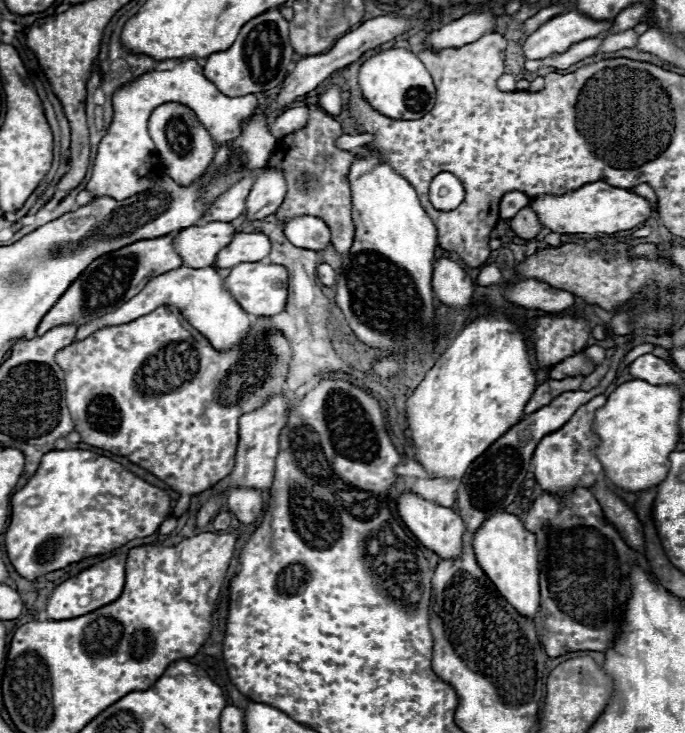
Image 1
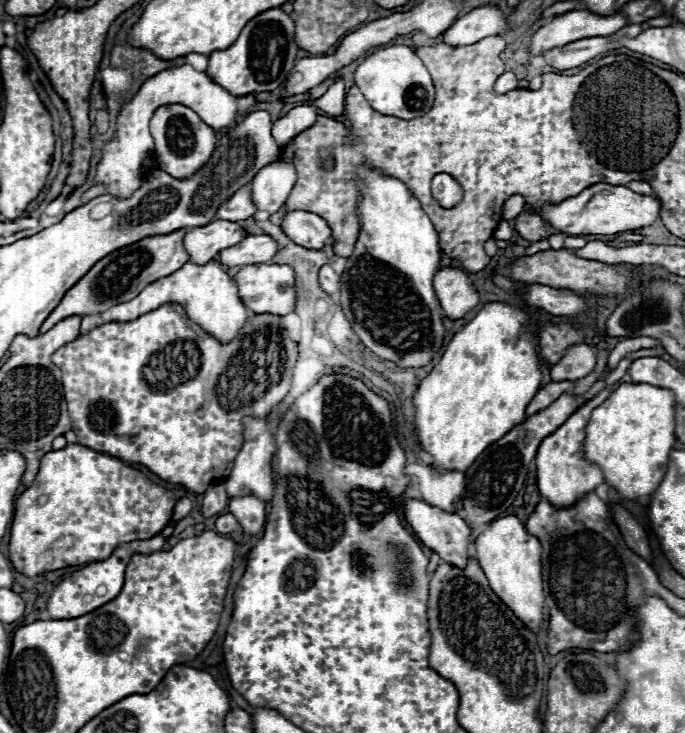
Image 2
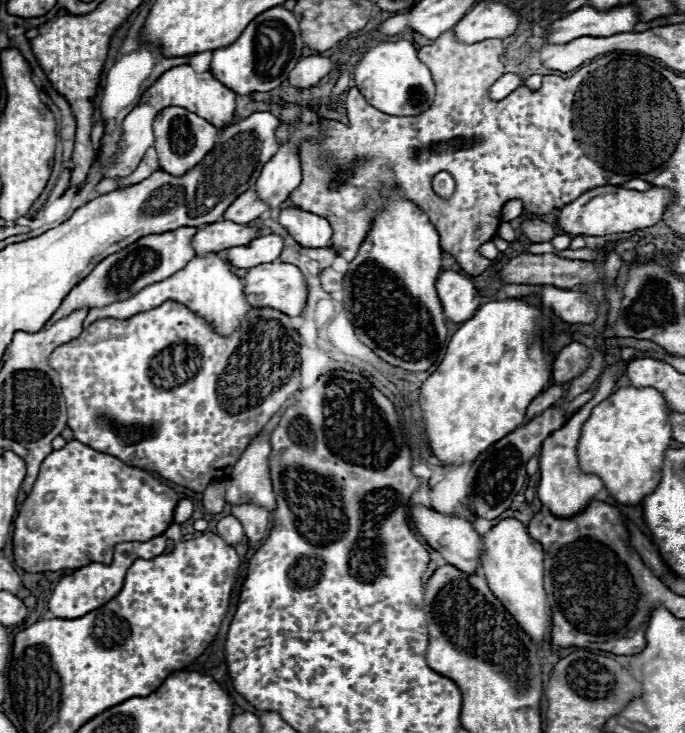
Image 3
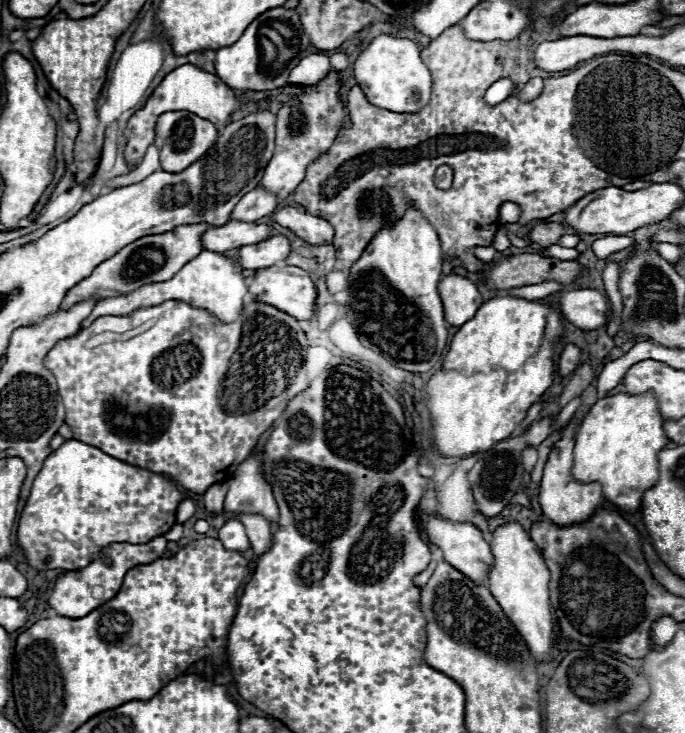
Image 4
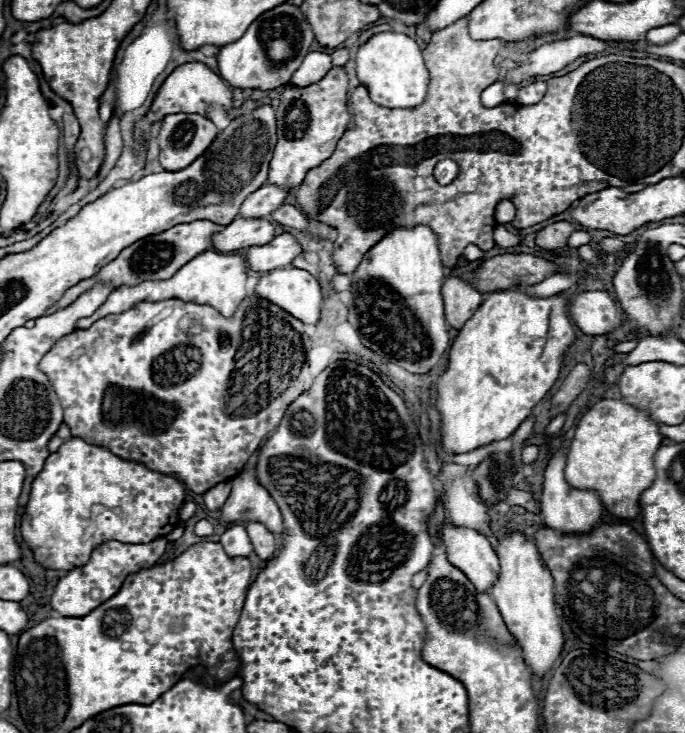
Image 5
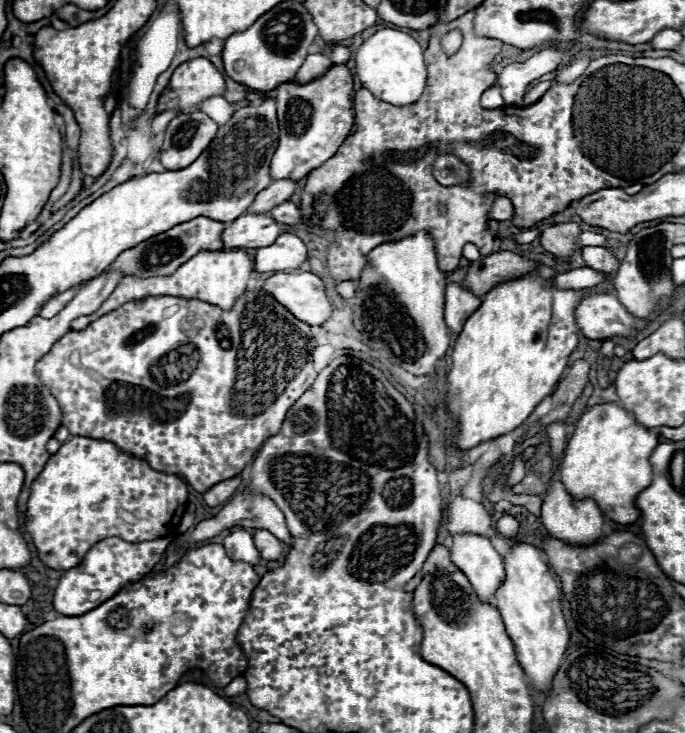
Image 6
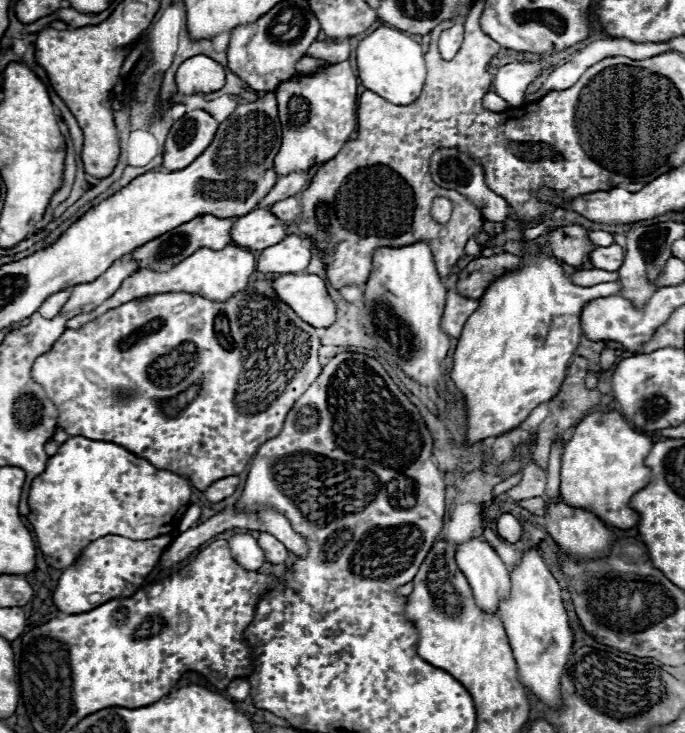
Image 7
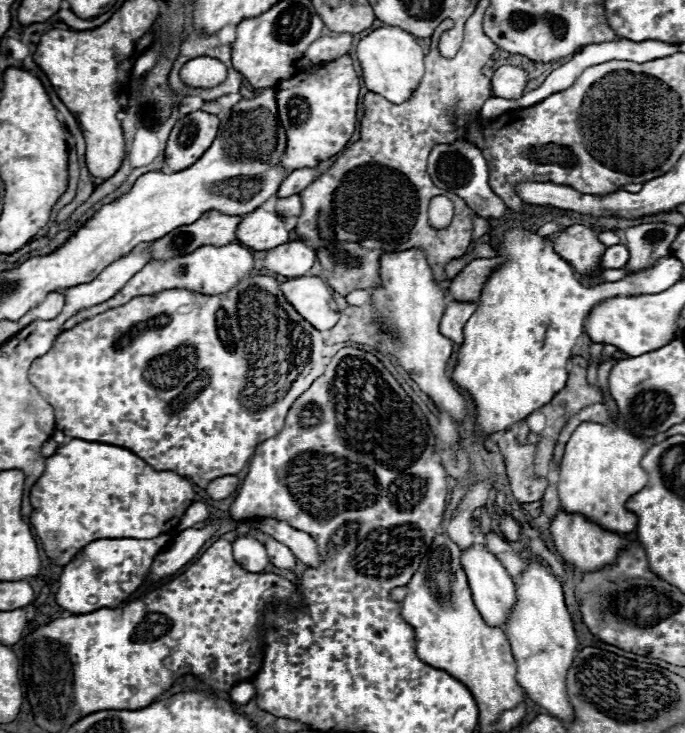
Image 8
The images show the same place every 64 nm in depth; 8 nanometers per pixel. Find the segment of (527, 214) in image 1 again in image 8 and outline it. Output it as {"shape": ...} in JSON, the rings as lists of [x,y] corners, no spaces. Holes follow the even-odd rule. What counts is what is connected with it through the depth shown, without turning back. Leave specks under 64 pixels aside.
{"shape":[[[574,224],[562,232],[554,234],[554,252],[568,260],[568,264],[580,274],[598,274],[600,256],[604,254],[604,244],[596,240],[596,232],[588,226]]]}

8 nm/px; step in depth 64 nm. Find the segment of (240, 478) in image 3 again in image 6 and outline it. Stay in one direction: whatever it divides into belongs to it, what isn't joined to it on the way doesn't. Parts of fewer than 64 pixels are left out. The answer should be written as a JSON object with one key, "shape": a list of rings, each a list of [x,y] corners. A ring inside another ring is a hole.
{"shape":[[[244,486],[240,492],[236,492],[232,496],[232,500],[228,504],[224,504],[224,508],[210,520],[202,520],[196,524],[194,532],[192,532],[192,540],[194,542],[200,542],[200,540],[208,540],[212,536],[218,536],[222,530],[226,528],[232,528],[232,526],[240,526],[240,528],[264,528],[268,532],[272,532],[278,540],[286,542],[286,544],[292,544],[292,536],[286,528],[286,520],[284,520],[284,514],[280,512],[280,508],[268,500],[268,496],[262,496],[254,490],[250,490],[248,486]]]}

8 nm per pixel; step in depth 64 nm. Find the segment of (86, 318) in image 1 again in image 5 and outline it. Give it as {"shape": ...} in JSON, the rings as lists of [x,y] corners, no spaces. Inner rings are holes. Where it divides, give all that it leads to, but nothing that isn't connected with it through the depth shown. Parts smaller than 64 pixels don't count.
{"shape":[[[196,220],[196,222],[188,222],[188,224],[178,224],[162,234],[156,236],[146,236],[142,240],[138,240],[136,244],[124,248],[116,260],[108,262],[104,268],[98,270],[96,276],[78,282],[76,286],[68,288],[68,292],[60,298],[60,302],[56,306],[50,308],[50,312],[58,310],[58,308],[66,308],[68,304],[72,304],[72,300],[76,300],[76,296],[80,296],[80,292],[88,292],[88,288],[92,288],[92,284],[112,284],[112,290],[124,286],[124,284],[140,284],[144,280],[168,280],[168,276],[174,276],[188,260],[192,260],[192,256],[198,256],[200,252],[212,248],[212,234],[218,232],[222,226],[210,222],[210,220]]]}

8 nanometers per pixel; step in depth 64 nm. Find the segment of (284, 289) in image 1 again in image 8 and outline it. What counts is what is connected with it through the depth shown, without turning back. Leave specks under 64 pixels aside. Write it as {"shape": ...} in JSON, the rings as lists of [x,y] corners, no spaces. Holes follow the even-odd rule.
{"shape":[[[318,276],[288,278],[280,282],[280,292],[316,330],[330,330],[340,318],[332,294]]]}

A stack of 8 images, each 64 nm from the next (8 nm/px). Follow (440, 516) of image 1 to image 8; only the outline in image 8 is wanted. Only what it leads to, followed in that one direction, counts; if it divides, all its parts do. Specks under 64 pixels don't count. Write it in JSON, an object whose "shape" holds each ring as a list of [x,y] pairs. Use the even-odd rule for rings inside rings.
{"shape":[[[474,544],[466,550],[462,550],[462,568],[468,576],[468,584],[476,602],[476,608],[480,610],[482,618],[490,624],[490,626],[502,626],[508,618],[508,610],[514,606],[516,602],[516,592],[514,592],[514,582],[508,576],[506,568],[500,564],[500,560],[486,548],[480,544]]]}

